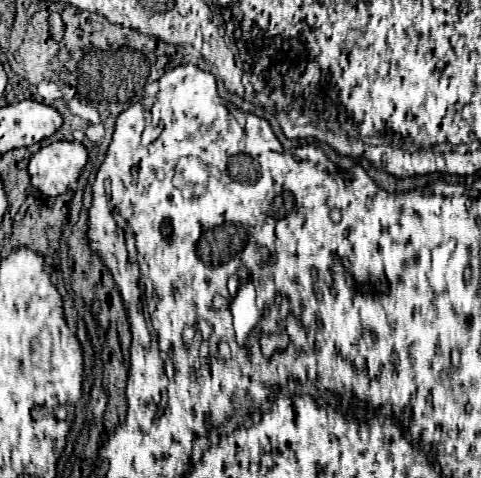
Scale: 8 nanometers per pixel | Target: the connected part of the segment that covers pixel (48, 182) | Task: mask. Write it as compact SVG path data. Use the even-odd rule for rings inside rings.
M55 141L33 155L29 163L31 183L43 195L63 195L77 183L87 161L89 153L83 143Z

